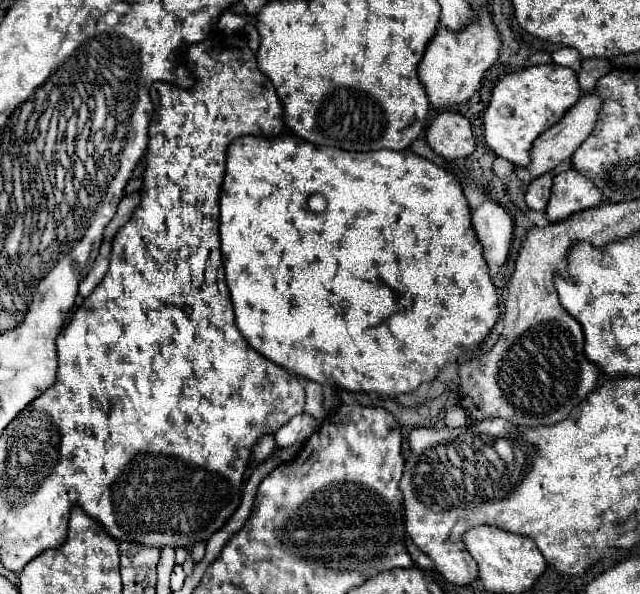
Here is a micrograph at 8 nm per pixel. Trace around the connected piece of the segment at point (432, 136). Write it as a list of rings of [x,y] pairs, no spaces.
[[[440,112],[426,128],[426,140],[436,154],[448,160],[470,156],[476,150],[470,120],[458,112]]]

